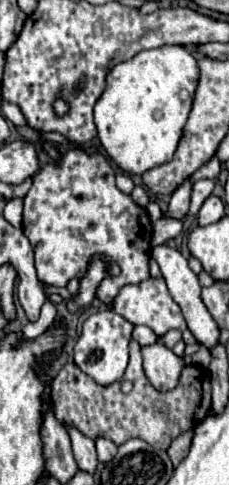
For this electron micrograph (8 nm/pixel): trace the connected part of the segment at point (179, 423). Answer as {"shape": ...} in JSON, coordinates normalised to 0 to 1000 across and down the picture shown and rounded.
{"shape":[[[568,701],[568,746],[541,779],[585,788],[559,812],[533,812],[524,788],[428,796],[384,771],[358,771],[341,755],[288,751],[227,784],[227,829],[245,862],[262,870],[332,874],[341,887],[393,903],[463,899],[498,915],[541,915],[568,903],[611,903],[690,928],[725,928],[760,903],[865,878],[865,870],[917,854],[917,767],[882,755],[873,775],[821,775],[812,784],[795,779],[777,800],[734,808],[672,804],[620,763],[611,709]]]}

